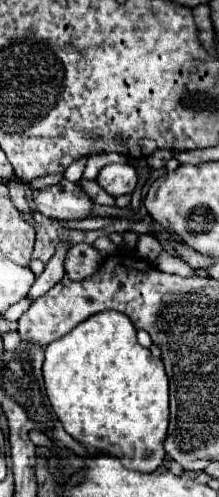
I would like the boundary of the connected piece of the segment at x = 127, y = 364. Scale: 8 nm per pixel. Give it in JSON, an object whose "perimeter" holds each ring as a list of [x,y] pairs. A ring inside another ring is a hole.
{"perimeter":[[[101,311],[79,323],[71,333],[47,345],[43,377],[49,403],[65,431],[87,449],[107,451],[119,457],[131,471],[153,473],[165,459],[165,437],[169,425],[169,381],[163,361],[137,343],[137,331],[127,315]]]}

